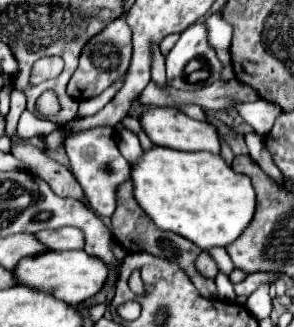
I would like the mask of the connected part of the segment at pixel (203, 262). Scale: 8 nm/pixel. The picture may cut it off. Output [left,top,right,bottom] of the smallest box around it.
[194,252,218,278]

